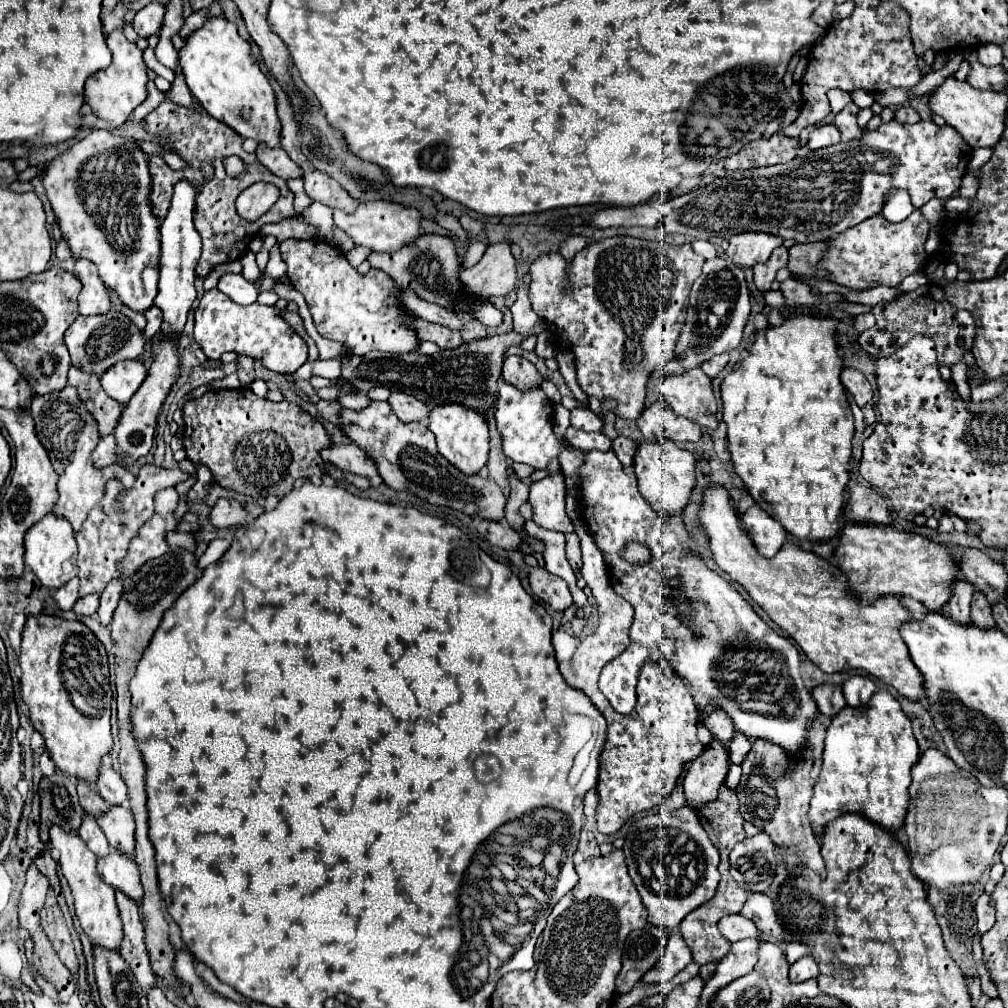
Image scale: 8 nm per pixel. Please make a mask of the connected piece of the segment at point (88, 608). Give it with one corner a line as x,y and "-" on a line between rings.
90,593
90,595
86,595
86,597
80,597
80,599
76,601
76,605
74,605
74,611
76,611
78,615
94,615
96,609
98,609
98,599
100,599
98,593

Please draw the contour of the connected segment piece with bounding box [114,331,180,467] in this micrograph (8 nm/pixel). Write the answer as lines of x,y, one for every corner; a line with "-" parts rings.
160,331
158,335
154,335
154,339
150,339
150,343
152,343
154,361
150,365
148,377
142,383
142,389
138,389
138,393
134,393
128,407
122,411
118,427
114,429
114,435
118,441
118,455
122,457
122,461
120,461
122,467
134,465
140,457
148,455
148,451
152,447
152,439
154,439
154,431
156,431
156,417
160,413
160,407
162,407
166,395
170,393
170,389
174,387
174,383
178,381
178,371
180,371
180,355
176,351
178,343
172,337
168,337
166,331

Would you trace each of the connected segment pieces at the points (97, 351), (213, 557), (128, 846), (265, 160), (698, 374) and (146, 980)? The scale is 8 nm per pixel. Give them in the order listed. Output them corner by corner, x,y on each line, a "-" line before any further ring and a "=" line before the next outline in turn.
112,307
104,315
90,315
90,317
80,315
68,327
64,341
70,351
72,365
78,365
82,371
96,373
96,375
102,375
108,367
112,367
118,361
140,357
144,351
144,343
146,343
144,335
138,331
138,327
116,307
=
214,539
214,541
210,541
208,547
206,547
206,551
202,553
202,557
198,559
198,567
204,569
204,567
208,567
210,563
218,561
220,555
222,555
228,547
230,547
230,543
228,543
226,539
=
112,805
106,813
96,817
110,847
132,857
134,853
134,817
128,805
=
260,143
256,149
256,157
264,167
268,167
274,175
282,179
302,177
302,169
290,159
290,155
282,147
268,147
=
694,367
682,375
666,375
656,385
656,395
664,397
674,413
702,425
704,429
716,429
718,403
712,393
710,377
=
116,891
116,903
124,923
124,939
120,943
120,955
132,967
144,993
148,993
148,989
156,985
156,979
148,961
148,949
144,945
144,927
138,915
138,905
122,891

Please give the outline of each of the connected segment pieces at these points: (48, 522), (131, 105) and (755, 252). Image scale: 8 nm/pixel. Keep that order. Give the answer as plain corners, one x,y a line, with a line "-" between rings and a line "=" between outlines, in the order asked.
48,513
44,519
40,519
36,525
32,525
24,537
24,547
26,547
26,565
36,573
40,583
48,589
58,589
66,581
78,575
76,567
76,539
74,539
74,529
72,525
64,519
58,517
56,513
=
114,29
106,35
108,47
112,51
112,63
106,69
96,71
86,81
86,103
94,109
94,113
108,123
108,129
120,127
132,111
146,99
146,63
142,59
142,49
138,49
136,43
128,41
122,33
122,29
=
740,233
730,237
726,255
740,267
754,267
756,263
768,261
772,251
782,245
782,237
770,233

